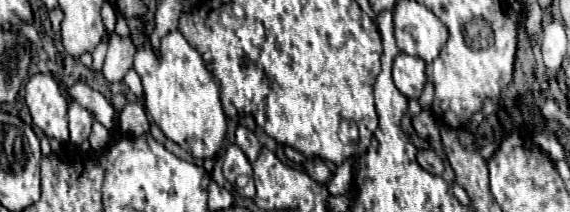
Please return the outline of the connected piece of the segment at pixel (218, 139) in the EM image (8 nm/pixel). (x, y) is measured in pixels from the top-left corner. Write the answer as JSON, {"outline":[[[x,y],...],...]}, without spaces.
{"outline":[[[169,32],[161,38],[159,54],[151,44],[143,46],[135,54],[135,72],[143,84],[145,110],[161,132],[179,144],[197,160],[213,158],[223,146],[227,132],[227,118],[221,108],[219,84],[213,72],[207,68],[201,52],[195,50],[181,32]]]}

